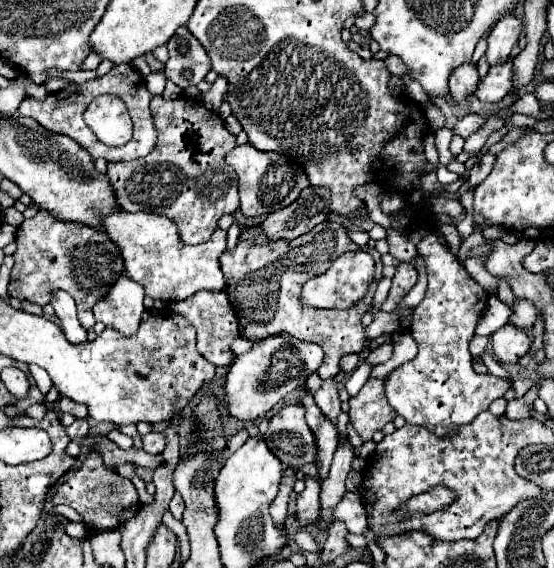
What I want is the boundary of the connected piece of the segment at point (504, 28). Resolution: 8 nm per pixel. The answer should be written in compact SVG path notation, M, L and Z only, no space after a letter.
M507 16L505 20L499 20L487 38L487 52L485 52L487 62L491 66L507 62L513 46L517 44L519 34L521 34L521 20L519 18Z

